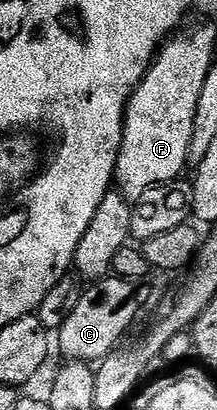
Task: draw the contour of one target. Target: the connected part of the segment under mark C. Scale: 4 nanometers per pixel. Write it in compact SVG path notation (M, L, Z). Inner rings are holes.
M114 277L92 282L88 286L91 288L80 294L77 305L73 305L73 313L65 317L65 325L58 329L59 351L64 355L62 358L91 365L116 350L124 342L123 334L134 325L135 318L147 303L147 285L142 279Z

